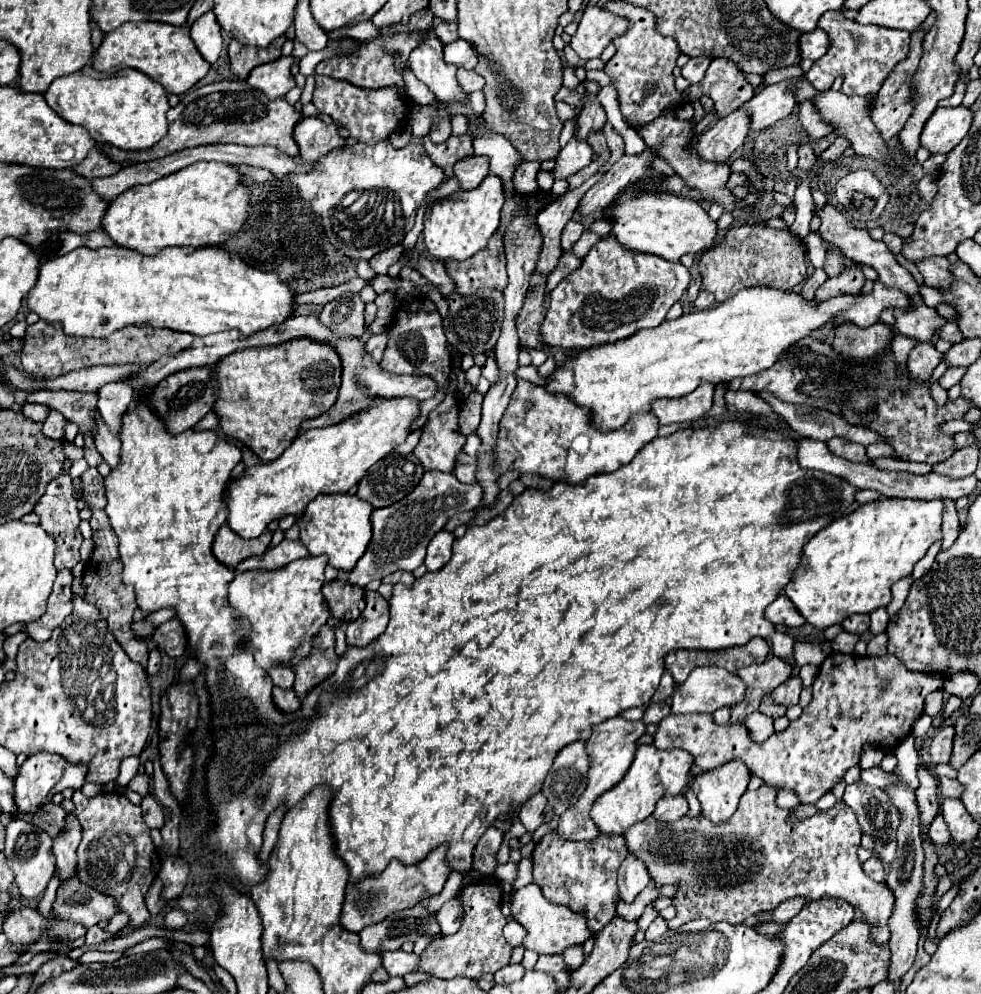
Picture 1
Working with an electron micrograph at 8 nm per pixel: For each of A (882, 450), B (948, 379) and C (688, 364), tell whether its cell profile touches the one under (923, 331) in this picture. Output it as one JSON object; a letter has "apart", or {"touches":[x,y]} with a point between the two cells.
{"A":"apart","B":"apart","C":{"touches":[907,310]}}

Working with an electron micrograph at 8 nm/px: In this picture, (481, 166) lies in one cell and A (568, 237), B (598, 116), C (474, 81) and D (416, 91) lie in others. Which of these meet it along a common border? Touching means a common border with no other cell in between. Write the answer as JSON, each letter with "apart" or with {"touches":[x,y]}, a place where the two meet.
{"A":"apart","B":"apart","C":"apart","D":"apart"}

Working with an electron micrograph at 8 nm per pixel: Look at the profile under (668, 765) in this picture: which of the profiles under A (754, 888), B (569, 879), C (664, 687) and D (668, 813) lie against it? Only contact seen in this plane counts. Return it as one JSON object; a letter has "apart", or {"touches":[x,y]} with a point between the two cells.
{"A":{"touches":[636,823]},"B":{"touches":[610,832]},"C":"apart","D":{"touches":[661,798]}}

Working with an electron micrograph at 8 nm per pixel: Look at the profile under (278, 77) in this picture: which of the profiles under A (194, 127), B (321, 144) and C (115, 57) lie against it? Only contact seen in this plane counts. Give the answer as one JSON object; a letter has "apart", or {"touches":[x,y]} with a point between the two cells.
{"A":{"touches":[263,92]},"B":"apart","C":"apart"}

